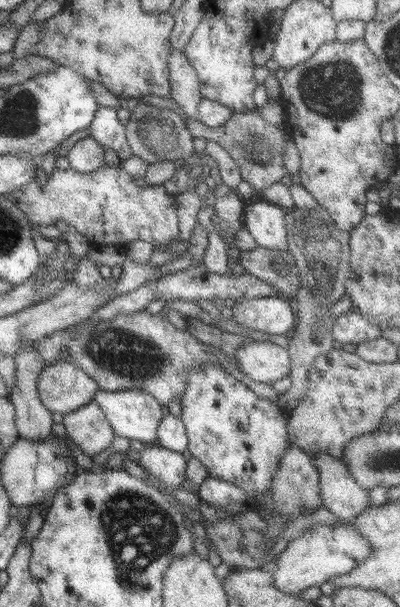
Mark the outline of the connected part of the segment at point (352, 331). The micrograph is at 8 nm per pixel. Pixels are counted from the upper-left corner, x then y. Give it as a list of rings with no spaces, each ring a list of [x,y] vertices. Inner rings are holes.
[[[350,312],[338,315],[332,322],[331,334],[334,340],[341,344],[353,344],[372,341],[381,336],[380,327],[371,324],[359,312]]]

